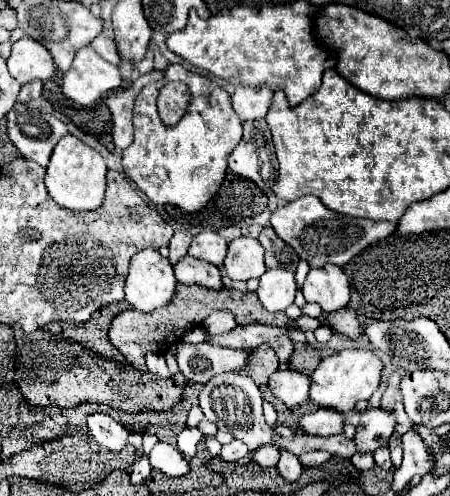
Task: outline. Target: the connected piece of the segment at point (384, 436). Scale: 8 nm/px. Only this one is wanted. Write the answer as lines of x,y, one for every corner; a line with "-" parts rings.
369,408
361,416
361,424
353,436
357,452
373,454
377,448
387,446
391,432
395,430
395,418
381,408

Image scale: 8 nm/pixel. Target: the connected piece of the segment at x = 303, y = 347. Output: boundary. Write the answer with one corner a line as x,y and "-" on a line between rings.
295,344
295,354
291,356
289,360
289,368
293,370
299,370
299,372
305,372
305,374
311,374
313,368
321,362
321,356
319,356
319,350
311,348
309,344

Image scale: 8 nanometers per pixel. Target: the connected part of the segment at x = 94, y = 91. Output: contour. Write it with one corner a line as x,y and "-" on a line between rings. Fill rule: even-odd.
93,48
77,52
73,66
63,74
63,94
79,106
95,104
105,92
121,86
119,68
103,60

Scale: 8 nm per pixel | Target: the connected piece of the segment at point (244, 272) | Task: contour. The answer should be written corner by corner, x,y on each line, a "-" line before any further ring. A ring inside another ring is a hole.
237,238
229,244
225,258
225,272
231,280
259,278
267,270
265,250
255,238

